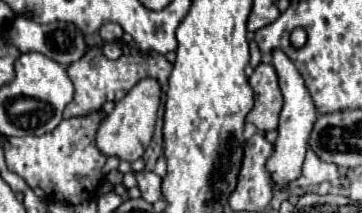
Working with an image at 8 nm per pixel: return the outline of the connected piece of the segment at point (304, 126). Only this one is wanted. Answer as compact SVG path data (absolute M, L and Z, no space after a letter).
M280 50L272 52L272 66L276 68L276 74L278 74L278 82L280 82L280 90L282 90L282 96L284 96L284 108L282 108L282 114L280 114L280 124L278 124L278 140L274 142L274 154L270 156L266 168L268 172L272 174L272 180L274 180L274 188L280 190L284 188L290 180L298 178L300 176L300 170L302 170L302 162L304 162L304 154L306 154L306 142L308 142L308 136L312 132L312 126L318 118L318 112L316 112L316 106L314 106L314 100L304 84L304 78L300 76L300 72L296 70L296 66L292 64L292 60L288 60L288 56Z

